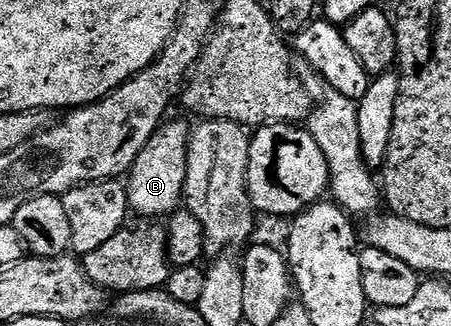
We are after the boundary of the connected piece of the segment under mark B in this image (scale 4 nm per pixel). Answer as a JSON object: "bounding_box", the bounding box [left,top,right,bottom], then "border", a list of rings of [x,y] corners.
{"bounding_box":[126,119,189,217],"border":[[[176,119],[165,121],[157,127],[156,132],[146,141],[142,153],[134,161],[132,170],[126,176],[128,206],[140,215],[161,215],[167,217],[181,206],[184,198],[184,181],[188,163],[189,124]]]}

